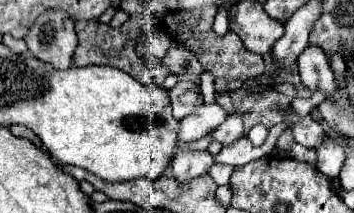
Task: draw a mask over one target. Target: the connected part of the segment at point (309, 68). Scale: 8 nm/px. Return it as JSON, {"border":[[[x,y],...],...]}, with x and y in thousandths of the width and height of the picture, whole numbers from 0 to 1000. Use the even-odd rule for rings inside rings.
{"border":[[[873,211],[839,277],[845,296],[845,352],[856,371],[856,390],[879,418],[879,427],[912,427],[924,446],[924,465],[935,465],[952,427],[946,390],[941,390],[941,333],[924,296],[918,249],[890,221]]]}

